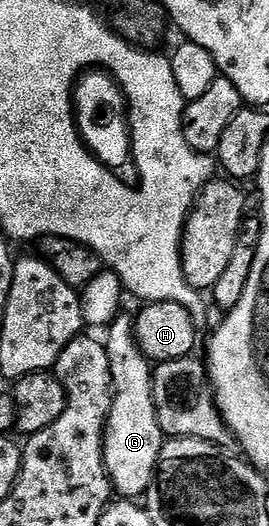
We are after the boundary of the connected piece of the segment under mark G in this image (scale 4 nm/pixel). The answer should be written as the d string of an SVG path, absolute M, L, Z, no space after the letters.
M114 315L104 333L106 336L103 336L113 379L111 414L105 423L105 469L118 497L141 498L151 486L157 459L167 437L155 414L154 365L143 354L143 350L139 350L139 342L133 333L133 316L121 315Z

